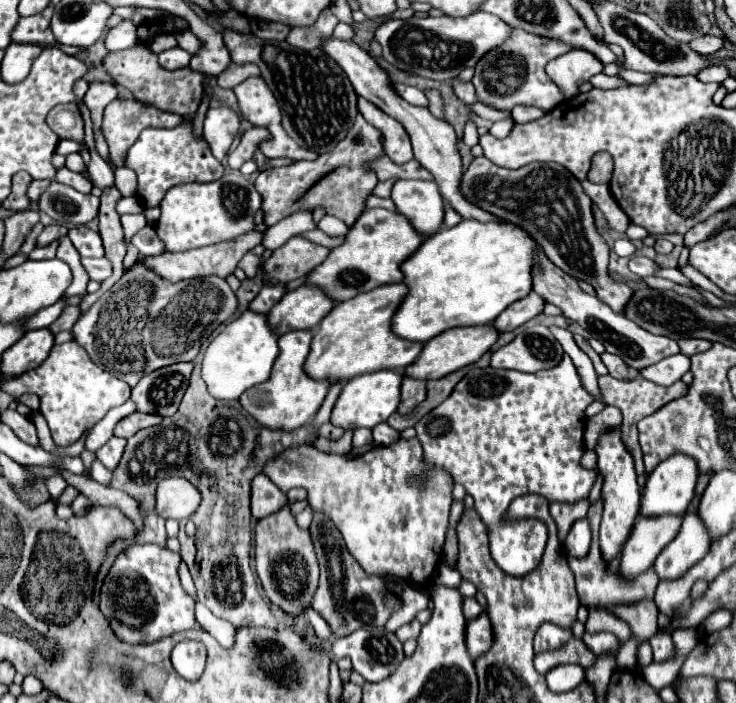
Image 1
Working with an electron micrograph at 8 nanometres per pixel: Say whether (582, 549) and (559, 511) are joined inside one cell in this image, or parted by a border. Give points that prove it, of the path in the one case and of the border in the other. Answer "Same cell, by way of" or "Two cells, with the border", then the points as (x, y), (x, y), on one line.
Two cells, with the border (563, 543), (564, 540), (566, 540), (567, 538), (568, 532), (572, 529), (572, 526), (578, 520), (581, 520), (582, 518), (586, 517)

